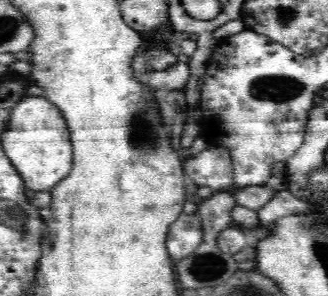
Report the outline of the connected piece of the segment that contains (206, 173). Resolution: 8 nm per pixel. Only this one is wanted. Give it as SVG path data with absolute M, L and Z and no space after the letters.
M209 147L182 163L187 179L198 186L209 186L213 190L233 190L235 179L230 153L222 147Z

